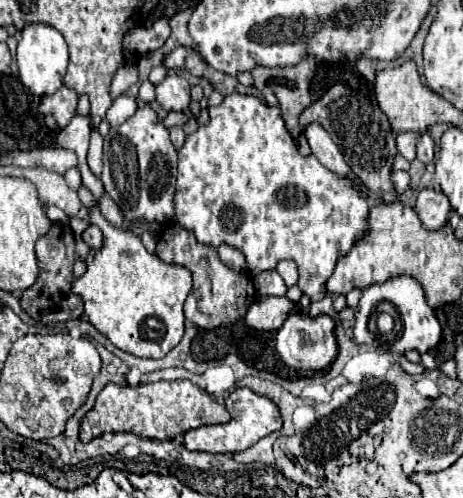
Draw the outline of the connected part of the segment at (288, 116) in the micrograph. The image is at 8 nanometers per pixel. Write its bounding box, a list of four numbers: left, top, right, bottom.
[252,57,316,139]

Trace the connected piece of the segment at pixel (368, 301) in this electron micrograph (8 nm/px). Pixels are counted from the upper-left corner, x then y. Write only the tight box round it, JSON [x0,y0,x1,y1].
[354,275,442,353]

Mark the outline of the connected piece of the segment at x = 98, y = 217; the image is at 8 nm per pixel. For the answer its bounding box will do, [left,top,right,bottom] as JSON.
[72,201,192,359]

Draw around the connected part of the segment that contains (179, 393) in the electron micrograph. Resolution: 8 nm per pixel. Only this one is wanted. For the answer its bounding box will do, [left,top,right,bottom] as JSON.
[80,379,230,443]

